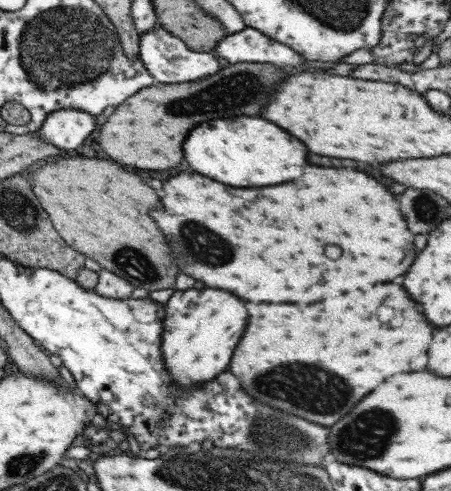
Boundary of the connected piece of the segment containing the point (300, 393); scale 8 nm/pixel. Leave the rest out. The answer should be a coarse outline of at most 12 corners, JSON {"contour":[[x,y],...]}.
{"contour":[[397,284],[247,302],[243,392],[327,427],[433,334]]}

